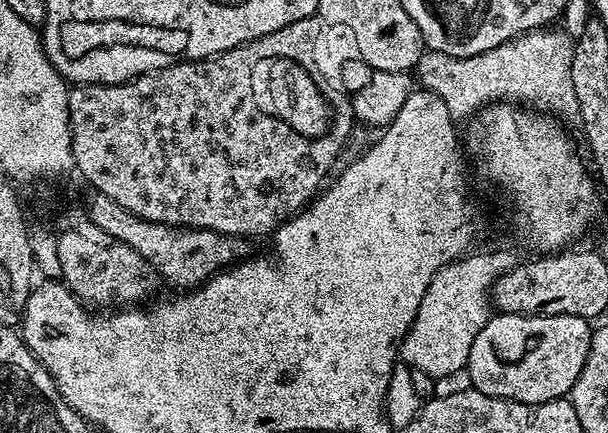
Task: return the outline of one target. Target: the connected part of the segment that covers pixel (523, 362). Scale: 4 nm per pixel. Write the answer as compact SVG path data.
M497 312L471 344L467 375L472 389L528 406L564 398L583 372L592 339L590 319L579 315Z

